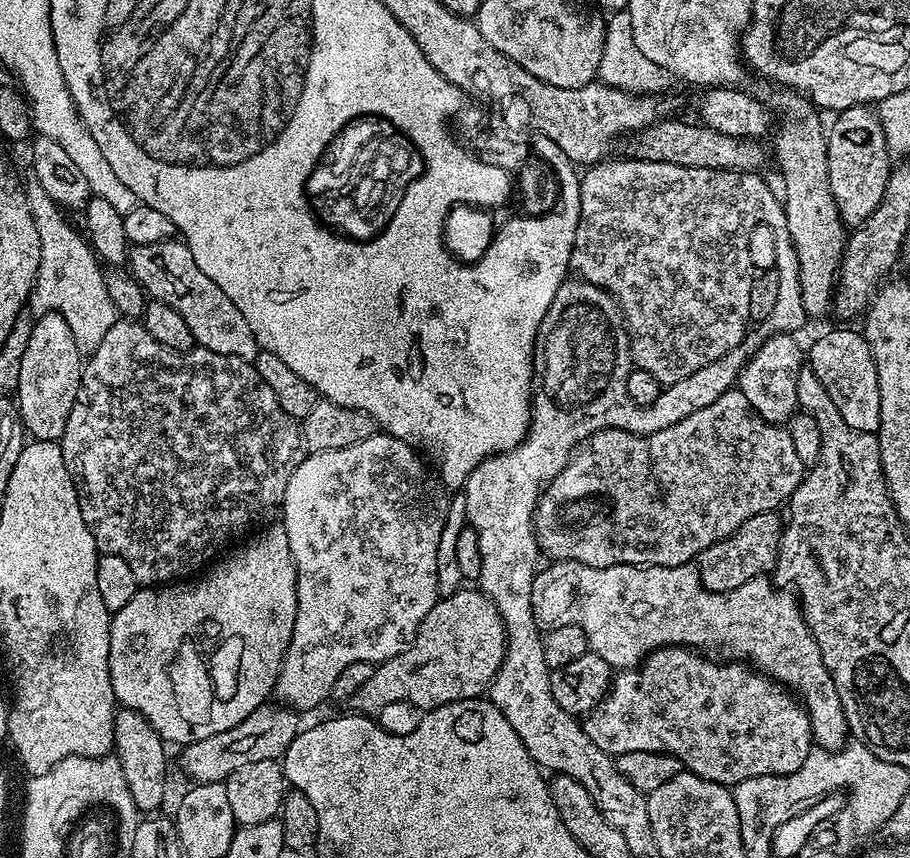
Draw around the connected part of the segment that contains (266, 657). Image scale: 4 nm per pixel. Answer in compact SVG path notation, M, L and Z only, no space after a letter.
M277 522L265 527L248 539L236 546L241 546L241 548L233 547L227 555L217 559L207 571L189 579L187 582L169 582L163 586L137 587L134 598L130 598L130 602L126 602L126 606L122 606L122 610L118 610L112 616L110 658L108 659L110 680L108 684L114 690L117 705L142 714L142 718L146 718L146 722L150 722L150 726L160 736L161 740L169 745L183 746L193 744L202 738L210 738L214 734L222 734L222 730L230 730L234 726L238 726L238 722L250 718L250 714L254 714L254 710L262 707L269 697L273 695L276 679L282 670L284 655L290 646L290 638L294 630L294 618L296 617L296 607L298 606L298 598L296 597L296 567L294 566L294 558L290 554L290 538L286 538L286 530L283 523Z

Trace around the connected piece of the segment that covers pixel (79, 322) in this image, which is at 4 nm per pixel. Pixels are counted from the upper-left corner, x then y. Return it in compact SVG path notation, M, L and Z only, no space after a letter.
M39 190L29 191L28 202L32 205L32 217L38 230L40 247L38 274L30 297L32 315L44 316L48 312L62 314L81 353L91 354L98 350L102 338L118 319L114 302L106 290L105 269L92 251L91 244L79 231L76 233L68 225L68 220L64 217L67 215L46 193Z

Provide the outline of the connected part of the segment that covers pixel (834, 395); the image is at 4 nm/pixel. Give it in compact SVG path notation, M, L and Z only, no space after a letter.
M840 326L833 332L824 332L812 344L812 349L807 349L806 364L812 373L826 386L826 394L830 394L834 406L838 406L838 414L842 414L842 422L854 430L879 433L880 431L880 395L878 394L878 370L874 366L874 358L870 354L870 346L865 342L863 335L856 332L852 326Z

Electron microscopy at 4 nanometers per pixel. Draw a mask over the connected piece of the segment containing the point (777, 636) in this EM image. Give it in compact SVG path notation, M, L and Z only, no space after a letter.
M557 560L547 565L549 568L541 567L534 578L534 590L532 591L532 609L534 610L534 622L539 626L541 633L549 632L558 626L582 626L582 631L586 633L588 639L588 650L596 654L599 658L604 658L613 670L623 670L625 668L637 668L643 664L645 658L657 648L667 648L669 646L687 646L701 654L711 654L724 662L747 662L757 672L763 672L765 676L770 676L784 685L785 689L791 690L798 697L804 709L808 712L810 726L812 727L812 739L819 747L829 750L836 750L845 743L844 736L849 735L848 723L842 710L842 702L838 698L838 690L832 681L832 673L826 670L822 662L822 654L818 650L818 642L812 637L812 631L808 629L808 624L804 620L804 613L798 603L797 597L791 591L781 590L768 576L759 576L742 586L738 590L729 592L711 592L702 586L700 574L692 564L683 564L667 568L666 566L650 566L649 564L619 564L609 568L595 568L586 566L582 562L573 560Z

